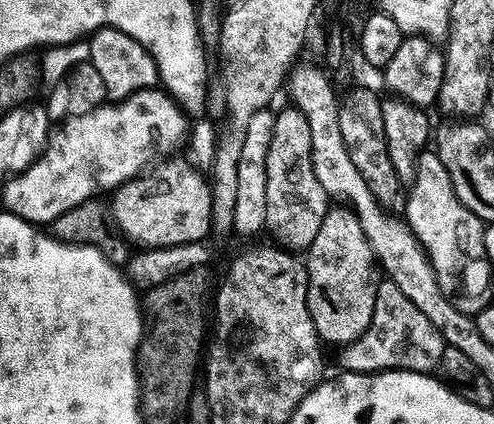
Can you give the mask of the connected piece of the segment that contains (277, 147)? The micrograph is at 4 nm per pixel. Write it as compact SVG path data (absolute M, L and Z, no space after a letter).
M294 105L275 111L273 138L269 141L267 184L265 185L265 228L278 246L292 252L306 252L329 208L329 196L313 173L309 121Z

